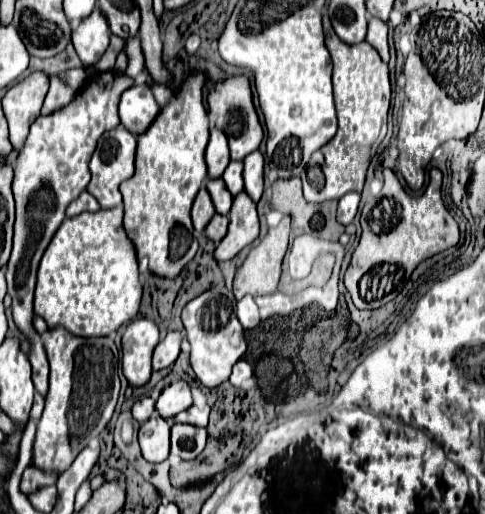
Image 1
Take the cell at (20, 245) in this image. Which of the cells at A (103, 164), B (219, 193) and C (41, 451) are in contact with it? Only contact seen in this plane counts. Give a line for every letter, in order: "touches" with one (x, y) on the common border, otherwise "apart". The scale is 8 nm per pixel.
A: touches (94, 151)
B: apart
C: touches (47, 361)

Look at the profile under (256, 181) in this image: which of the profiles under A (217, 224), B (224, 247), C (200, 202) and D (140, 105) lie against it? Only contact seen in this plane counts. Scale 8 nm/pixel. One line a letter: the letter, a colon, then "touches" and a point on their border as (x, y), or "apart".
A: apart
B: touches (249, 197)
C: apart
D: apart

